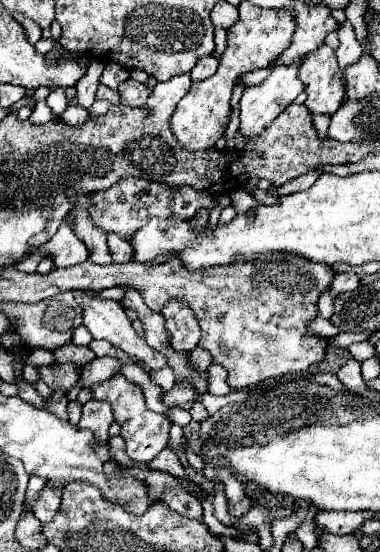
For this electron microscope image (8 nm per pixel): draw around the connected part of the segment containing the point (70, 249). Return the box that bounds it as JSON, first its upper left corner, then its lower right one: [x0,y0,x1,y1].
[17,219,89,272]

